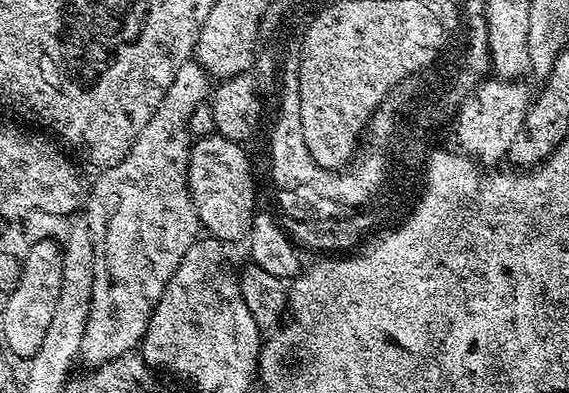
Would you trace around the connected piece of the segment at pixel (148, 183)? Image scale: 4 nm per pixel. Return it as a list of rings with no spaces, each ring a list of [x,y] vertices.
[[[192,59],[186,61],[181,67],[181,71],[177,71],[177,75],[173,75],[173,83],[169,83],[169,91],[165,91],[165,99],[161,99],[161,103],[157,107],[157,111],[153,111],[153,119],[149,119],[149,123],[145,123],[145,131],[141,131],[141,135],[137,135],[137,139],[133,143],[133,147],[129,151],[129,155],[125,155],[125,159],[121,159],[121,163],[117,163],[117,167],[109,167],[102,170],[98,174],[99,177],[95,181],[95,186],[90,186],[89,196],[85,201],[85,224],[91,230],[93,243],[93,289],[92,302],[89,303],[88,322],[85,323],[85,331],[81,340],[81,347],[78,360],[87,364],[87,367],[96,365],[104,365],[113,359],[117,359],[126,353],[136,352],[140,348],[143,336],[147,334],[149,327],[149,319],[153,315],[153,311],[157,307],[157,299],[161,299],[161,291],[165,291],[165,287],[169,283],[169,279],[173,279],[173,271],[177,271],[177,267],[181,263],[181,259],[185,259],[185,251],[189,251],[189,247],[194,243],[201,233],[201,226],[197,219],[197,211],[193,207],[193,199],[191,192],[187,186],[187,168],[189,167],[189,155],[193,144],[193,136],[187,130],[187,124],[191,121],[191,112],[198,107],[199,104],[206,102],[209,97],[209,78],[207,73],[199,66],[198,61]]]

